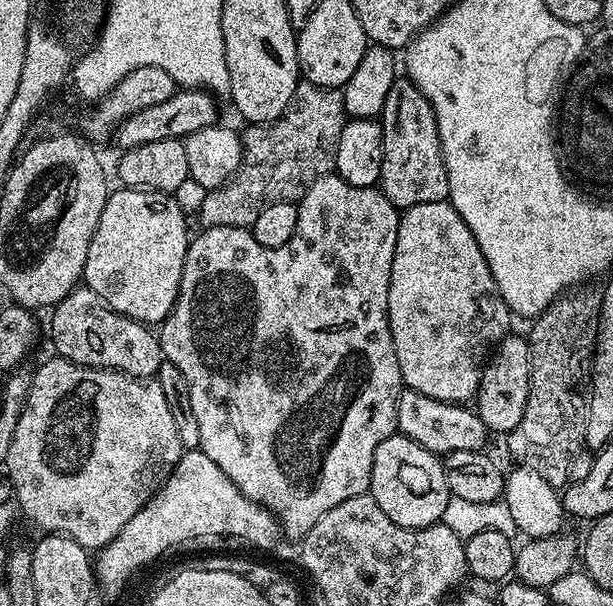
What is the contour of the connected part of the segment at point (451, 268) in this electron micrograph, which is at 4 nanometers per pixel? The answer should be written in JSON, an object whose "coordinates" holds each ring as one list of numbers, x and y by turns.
{"coordinates":[[446,200,424,202,420,206,412,206,405,209,398,217,396,254,392,258,392,278,388,286,388,318,392,330,392,342,396,346,396,358,400,362,402,383,409,391,428,394,428,398,446,400,450,404,466,404,477,397,482,369,492,349,511,331,512,313,496,286,496,278,492,278,492,270,488,270,488,262,484,254,480,254,480,246,476,246,476,238,472,238,472,230,464,226,464,218,460,218,460,214,456,214,454,207]]}

